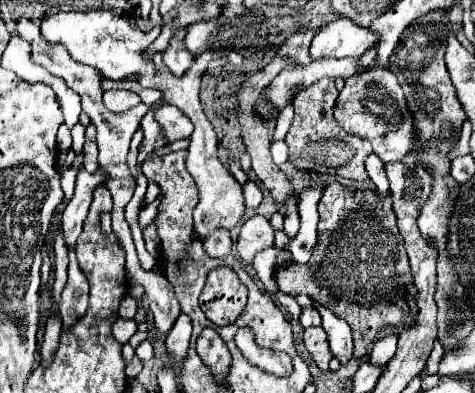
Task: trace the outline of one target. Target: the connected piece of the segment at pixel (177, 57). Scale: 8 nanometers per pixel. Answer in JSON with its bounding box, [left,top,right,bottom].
[164,28,194,76]

